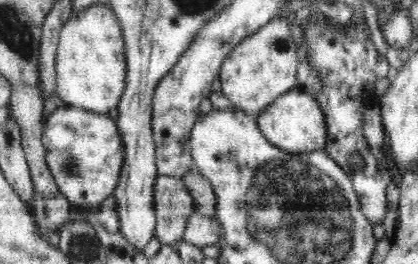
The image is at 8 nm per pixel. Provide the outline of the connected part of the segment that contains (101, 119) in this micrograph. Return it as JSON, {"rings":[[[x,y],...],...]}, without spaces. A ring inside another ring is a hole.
{"rings":[[[71,105],[57,107],[44,122],[46,163],[61,194],[71,204],[95,209],[113,194],[122,169],[124,150],[117,122],[106,114]]]}

